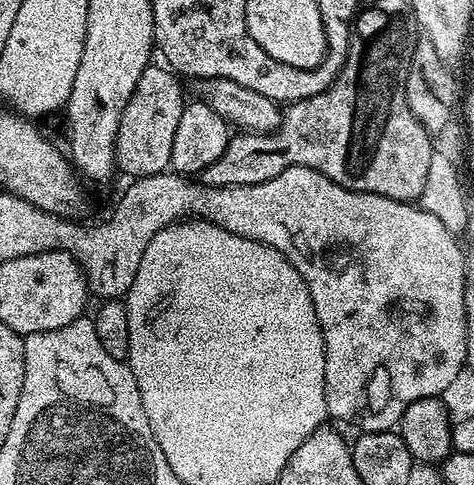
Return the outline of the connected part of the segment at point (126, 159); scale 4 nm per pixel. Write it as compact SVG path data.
M149 64L142 76L138 76L138 84L118 124L114 162L117 167L120 165L132 180L165 173L172 164L174 132L178 129L178 120L182 120L186 90L185 87L184 90L180 87L181 79L171 69L160 66Z

